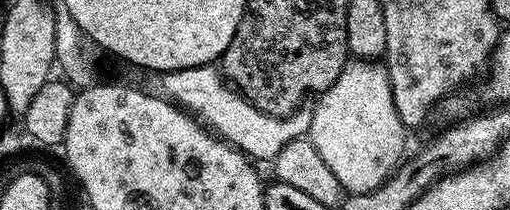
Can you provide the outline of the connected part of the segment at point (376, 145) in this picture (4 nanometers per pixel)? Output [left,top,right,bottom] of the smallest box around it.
[307,60,407,194]

